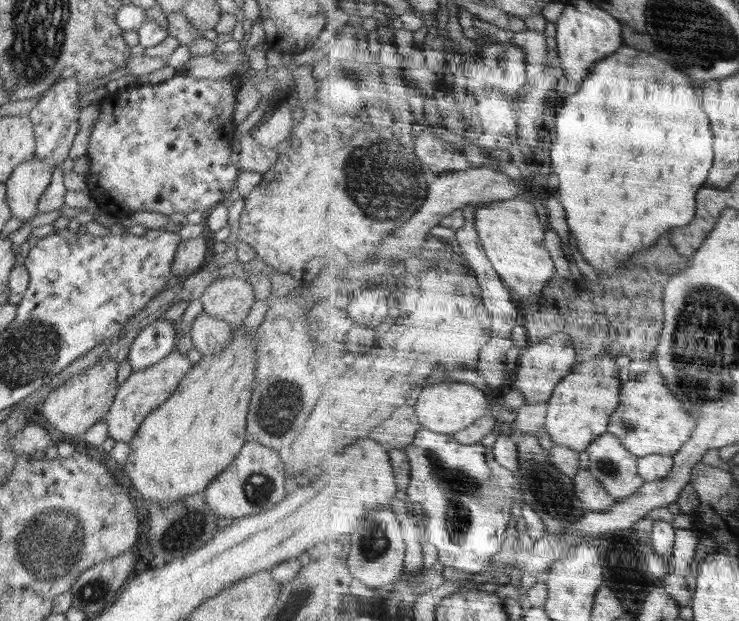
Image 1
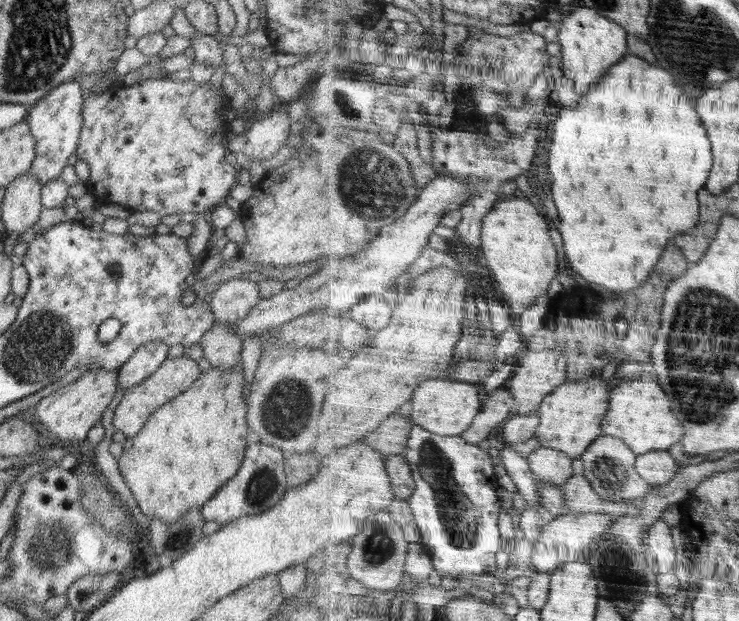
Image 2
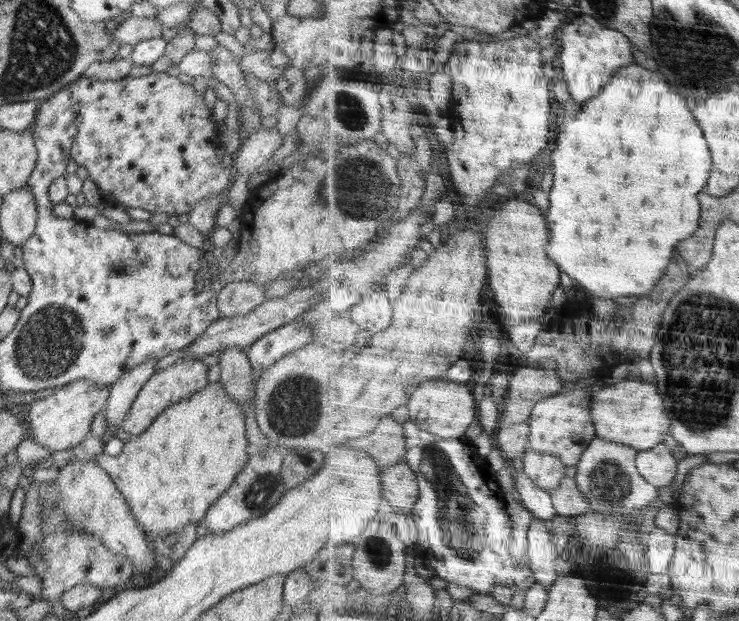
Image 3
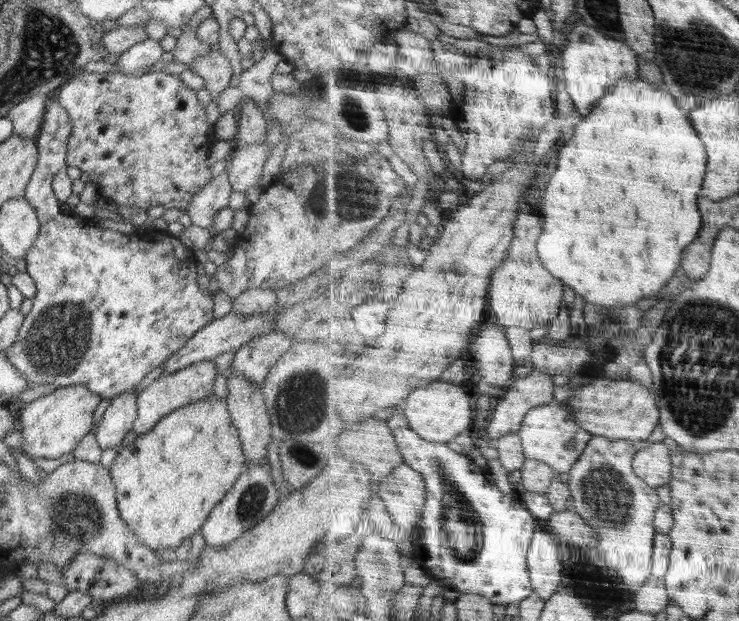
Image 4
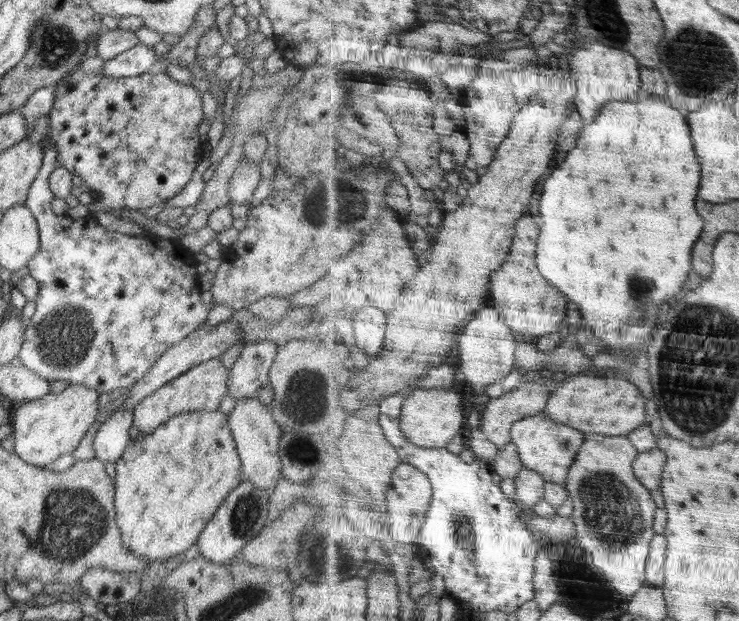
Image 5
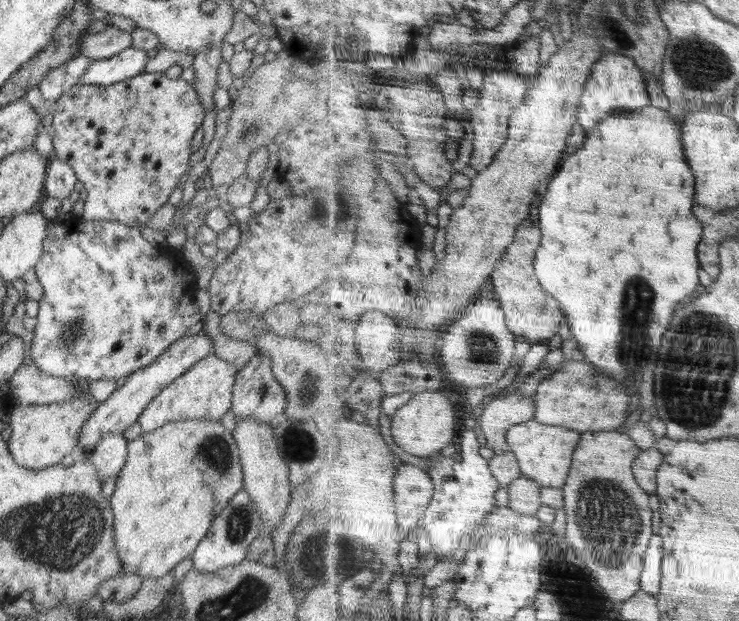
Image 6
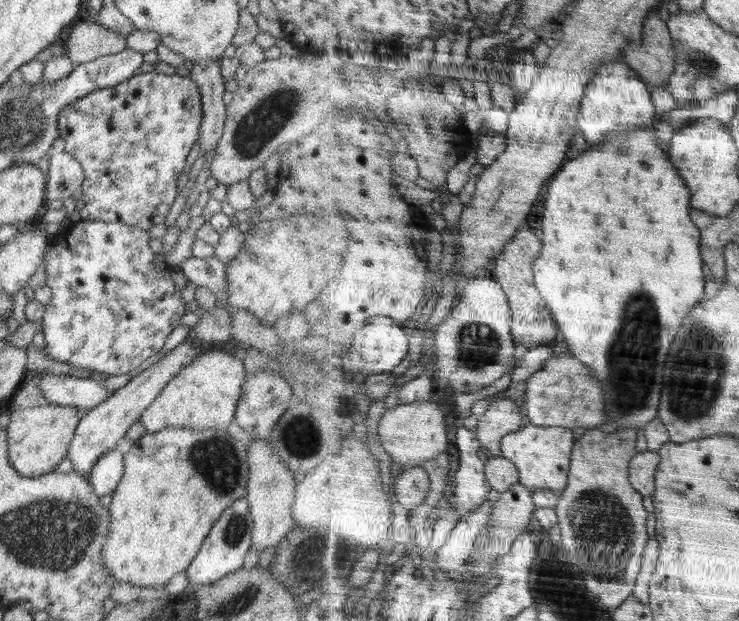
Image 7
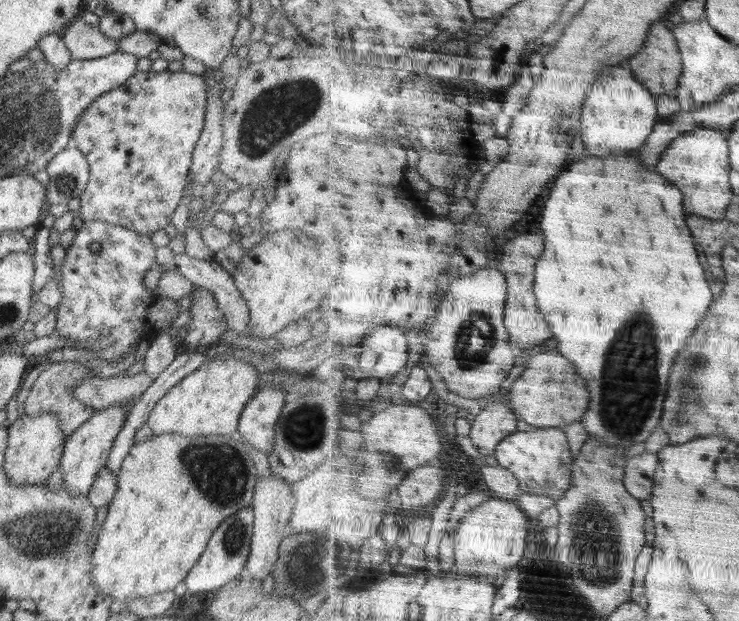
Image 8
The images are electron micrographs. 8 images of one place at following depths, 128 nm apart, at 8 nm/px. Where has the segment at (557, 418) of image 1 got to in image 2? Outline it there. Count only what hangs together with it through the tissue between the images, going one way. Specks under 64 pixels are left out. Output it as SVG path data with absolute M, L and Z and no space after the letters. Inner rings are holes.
M598 374L578 382L569 381L546 398L539 408L542 422L536 436L541 447L560 450L576 460L587 454L594 441L604 435L603 422L610 410L612 390L606 380L600 379Z

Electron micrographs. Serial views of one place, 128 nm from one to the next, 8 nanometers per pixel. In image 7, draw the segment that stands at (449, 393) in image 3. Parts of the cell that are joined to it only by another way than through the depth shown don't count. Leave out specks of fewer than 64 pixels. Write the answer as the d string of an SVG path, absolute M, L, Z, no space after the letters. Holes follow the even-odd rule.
M430 398L410 404L398 405L388 410L380 421L380 434L387 453L395 463L402 465L402 470L423 466L448 450L448 424L446 416L437 404Z

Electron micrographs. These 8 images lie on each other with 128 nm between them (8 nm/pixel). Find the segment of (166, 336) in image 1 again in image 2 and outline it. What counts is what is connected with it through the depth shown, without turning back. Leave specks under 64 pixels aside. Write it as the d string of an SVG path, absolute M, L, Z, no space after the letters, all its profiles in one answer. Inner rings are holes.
M150 342L150 344L138 346L128 362L119 368L118 389L124 390L126 394L140 385L140 382L152 376L156 369L165 362L168 350L169 347L164 346L162 342Z

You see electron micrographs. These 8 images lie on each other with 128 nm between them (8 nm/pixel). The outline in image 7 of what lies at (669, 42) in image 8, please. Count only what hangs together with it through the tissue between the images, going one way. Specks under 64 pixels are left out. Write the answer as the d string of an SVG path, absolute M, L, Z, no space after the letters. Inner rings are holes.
M652 13L645 22L644 34L643 43L628 45L623 58L653 89L668 87L678 66L671 27Z

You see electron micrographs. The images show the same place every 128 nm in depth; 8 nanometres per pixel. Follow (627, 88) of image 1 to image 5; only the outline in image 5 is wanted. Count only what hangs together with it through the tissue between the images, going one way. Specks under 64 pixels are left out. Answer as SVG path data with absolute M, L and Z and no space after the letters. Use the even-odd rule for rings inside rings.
M643 93L637 101L631 101L630 99L620 99L619 101L608 101L606 105L603 106L604 114L600 114L600 118L592 124L592 126L586 126L584 130L582 130L582 138L580 138L580 142L578 142L578 146L570 152L570 156L566 158L566 162L550 176L550 180L548 180L548 184L546 184L546 192L544 192L544 198L542 198L542 218L544 218L544 226L542 226L542 230L544 230L544 234L542 234L542 242L540 242L540 250L538 250L538 262L540 262L540 272L554 284L554 286L558 286L570 300L574 300L574 302L578 302L580 304L580 310L582 310L582 318L583 325L587 326L593 331L594 336L604 341L606 344L605 350L602 352L607 352L608 354L612 354L612 357L618 358L618 360L622 360L622 356L618 356L616 352L620 352L622 348L626 350L626 348L635 348L638 352L642 352L642 344L640 342L646 342L650 336L652 336L652 330L656 328L656 322L658 322L658 312L660 312L660 306L664 304L666 306L668 302L668 296L670 298L674 298L678 292L682 292L682 286L684 286L684 282L688 280L688 276L690 276L690 272L695 270L692 268L692 250L694 250L694 246L696 246L696 242L703 237L703 232L706 228L706 222L704 220L703 215L698 214L699 208L696 208L696 202L698 202L698 194L700 194L700 188L702 188L703 176L702 176L702 164L700 164L700 156L698 156L698 152L696 152L696 144L694 144L694 140L692 140L692 130L690 130L690 124L688 124L688 118L678 110L678 108L674 108L674 105L670 102L670 98L668 101L665 101L662 97L652 95L649 93Z

